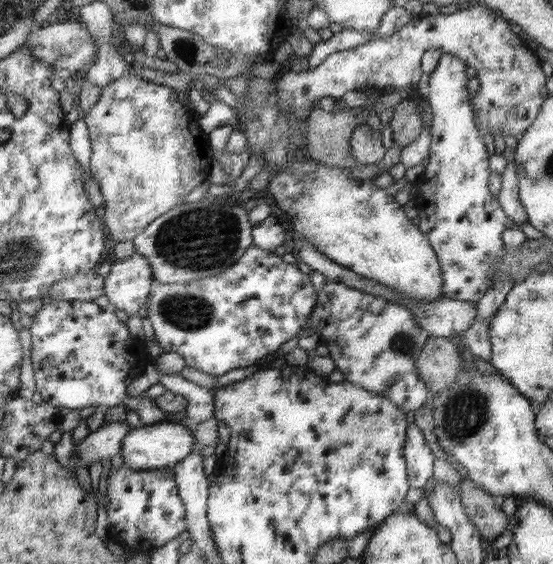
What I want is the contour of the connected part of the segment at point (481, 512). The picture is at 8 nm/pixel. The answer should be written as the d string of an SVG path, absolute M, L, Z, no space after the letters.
M468 477L461 480L460 493L465 513L483 540L491 543L508 529L510 518L503 512L499 498Z

